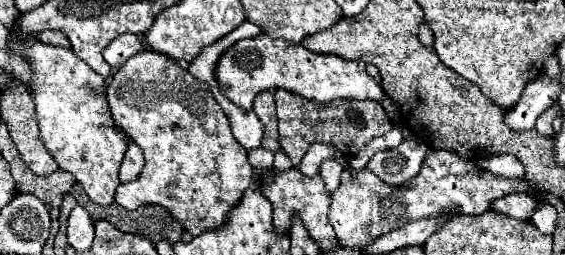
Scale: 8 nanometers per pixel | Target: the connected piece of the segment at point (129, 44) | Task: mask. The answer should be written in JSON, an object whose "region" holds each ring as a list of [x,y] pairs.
{"region":[[[125,33],[118,36],[103,50],[103,56],[107,60],[109,66],[123,66],[127,62],[127,58],[139,54],[145,50],[145,44],[141,42],[141,38],[135,34]]]}

